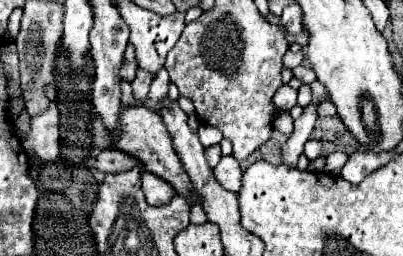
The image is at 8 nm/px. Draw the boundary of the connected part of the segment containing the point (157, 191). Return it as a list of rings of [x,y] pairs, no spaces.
[[[143,172],[141,180],[143,180],[143,186],[141,186],[143,194],[145,194],[147,202],[153,204],[153,206],[165,204],[175,194],[175,190],[171,188],[171,184],[167,184],[165,180],[159,180],[159,176],[155,176],[155,174]]]

